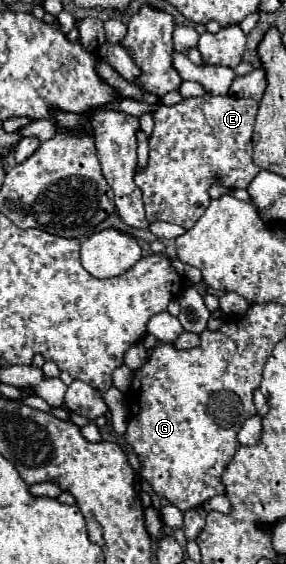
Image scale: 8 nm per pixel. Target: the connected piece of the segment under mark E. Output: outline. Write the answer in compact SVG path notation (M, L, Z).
M203 94L199 98L185 98L177 106L159 106L151 114L155 120L155 128L149 138L149 166L145 172L137 170L135 174L135 184L143 192L145 212L149 222L165 220L165 222L191 228L209 206L211 198L207 190L211 184L223 184L227 188L247 188L251 184L255 174L261 172L261 168L255 166L251 160L253 124L255 124L257 106L259 104L249 98Z

